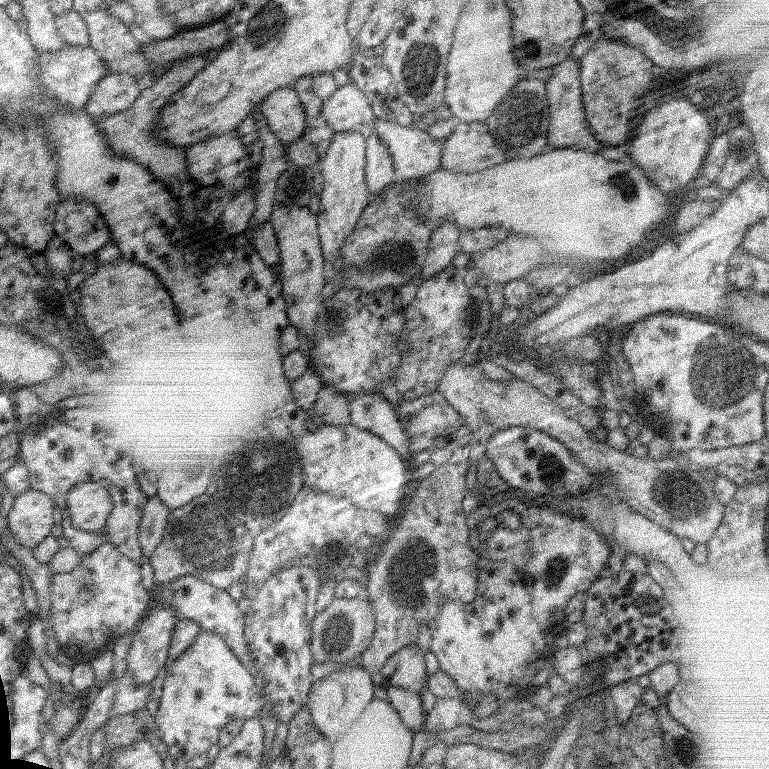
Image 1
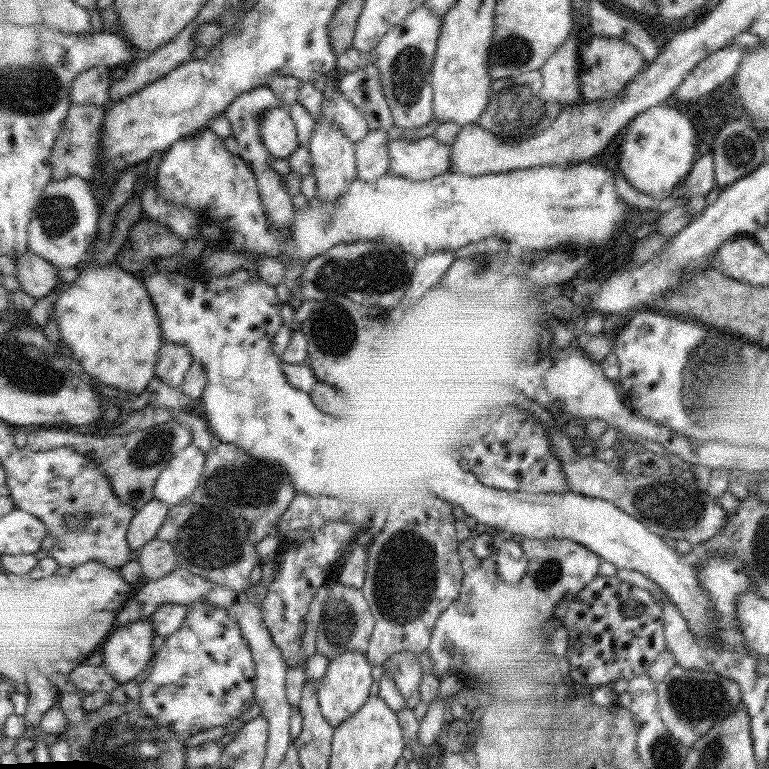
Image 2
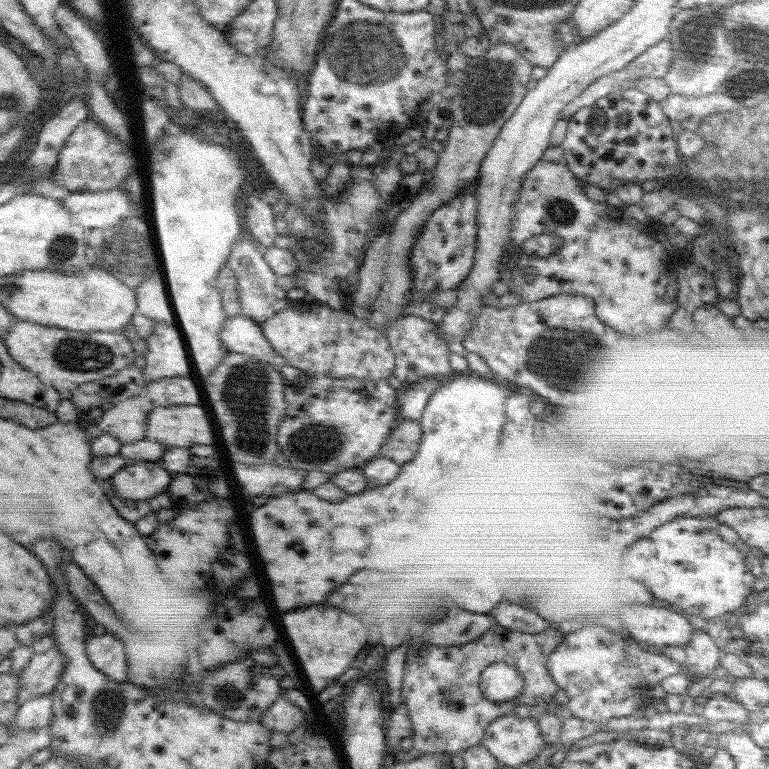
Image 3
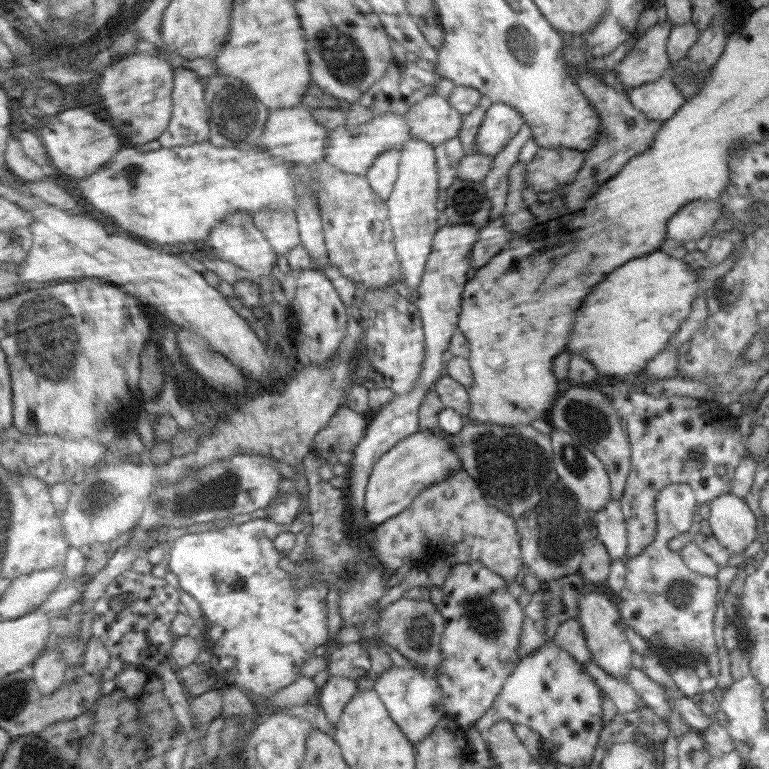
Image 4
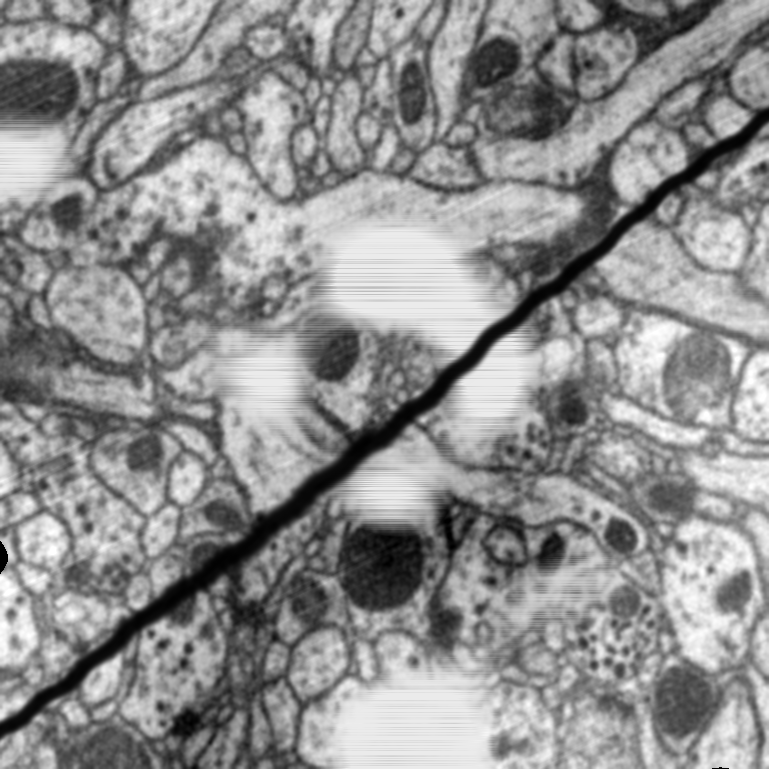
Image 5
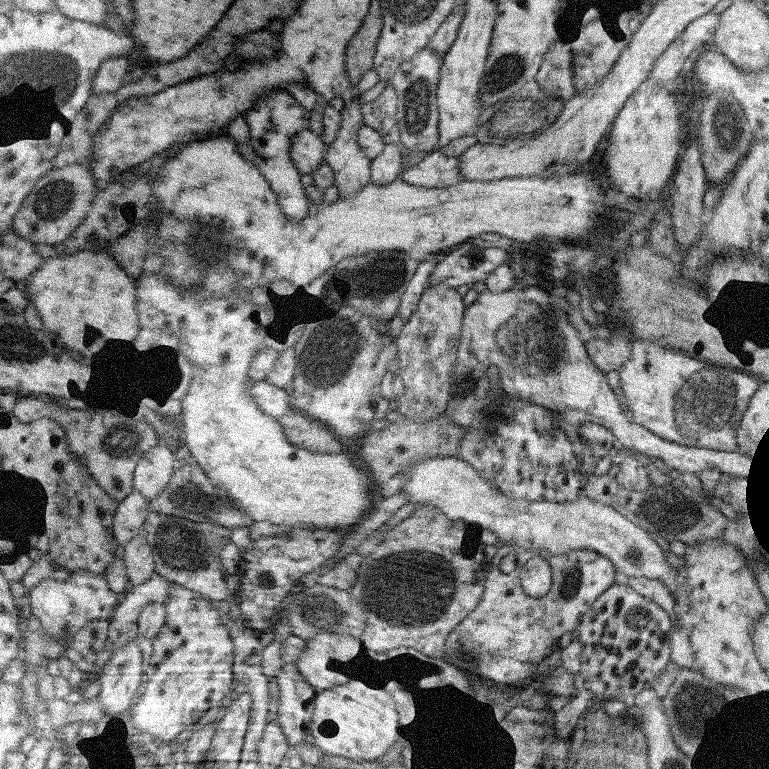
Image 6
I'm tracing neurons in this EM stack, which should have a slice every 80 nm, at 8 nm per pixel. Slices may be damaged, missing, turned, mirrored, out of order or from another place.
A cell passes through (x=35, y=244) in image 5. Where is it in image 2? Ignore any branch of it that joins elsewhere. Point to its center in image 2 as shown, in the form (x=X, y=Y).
(x=66, y=224)

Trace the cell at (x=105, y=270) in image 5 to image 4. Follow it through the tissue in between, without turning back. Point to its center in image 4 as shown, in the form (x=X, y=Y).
(x=641, y=303)

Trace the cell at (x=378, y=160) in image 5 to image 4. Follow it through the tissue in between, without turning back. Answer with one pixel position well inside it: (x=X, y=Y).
(x=381, y=175)

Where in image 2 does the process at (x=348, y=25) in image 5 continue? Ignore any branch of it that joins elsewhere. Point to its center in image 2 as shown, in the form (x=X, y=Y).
(x=342, y=30)

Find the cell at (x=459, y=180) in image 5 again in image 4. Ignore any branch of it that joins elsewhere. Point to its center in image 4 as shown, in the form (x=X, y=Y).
(x=350, y=151)

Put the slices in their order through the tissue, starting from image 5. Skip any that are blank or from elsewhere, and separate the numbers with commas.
5, 6, 2, 3, 1, 4

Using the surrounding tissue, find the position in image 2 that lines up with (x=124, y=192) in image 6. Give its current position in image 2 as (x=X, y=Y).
(x=119, y=200)

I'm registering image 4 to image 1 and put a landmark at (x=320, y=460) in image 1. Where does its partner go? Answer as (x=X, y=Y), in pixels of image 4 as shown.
(x=454, y=456)

